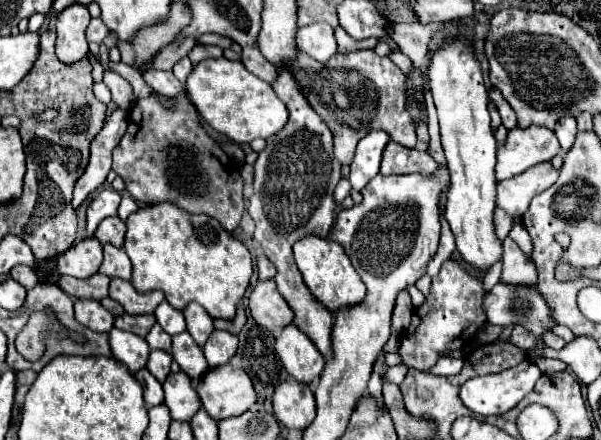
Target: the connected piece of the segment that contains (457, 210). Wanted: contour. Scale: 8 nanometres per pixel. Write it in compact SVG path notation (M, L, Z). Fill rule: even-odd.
M464 41L442 45L432 55L430 87L440 119L440 135L450 171L446 219L456 237L456 249L470 265L488 269L502 257L502 243L494 233L492 213L496 207L496 139L490 129L488 89L472 47Z

